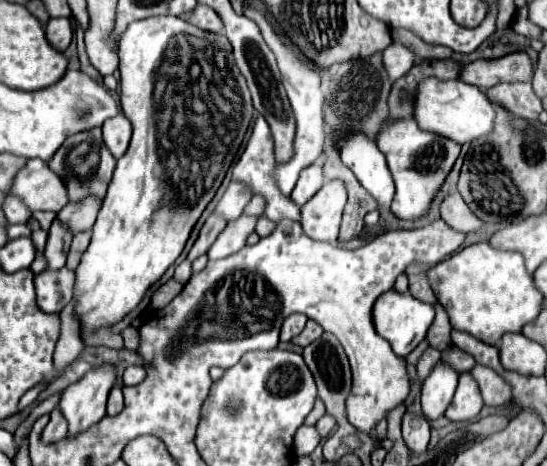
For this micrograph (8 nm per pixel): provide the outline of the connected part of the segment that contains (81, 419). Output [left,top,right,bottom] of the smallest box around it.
[58,365,114,437]

